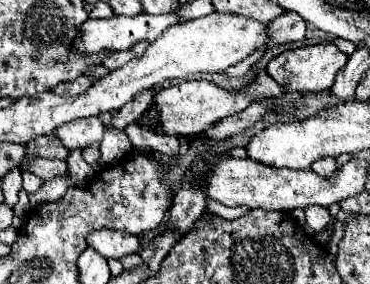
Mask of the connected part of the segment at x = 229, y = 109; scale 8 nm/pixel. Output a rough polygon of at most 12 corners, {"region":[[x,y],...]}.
{"region":[[259,69],[239,91],[205,79],[163,87],[155,95],[159,125],[191,135],[275,99],[283,89]]}

